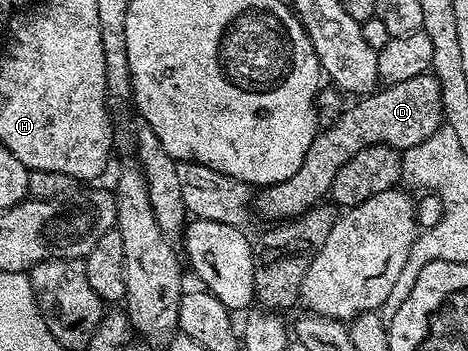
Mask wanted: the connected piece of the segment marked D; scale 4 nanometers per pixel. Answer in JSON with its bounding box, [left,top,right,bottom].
[260,73,445,221]

